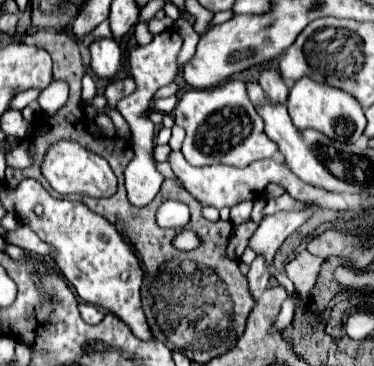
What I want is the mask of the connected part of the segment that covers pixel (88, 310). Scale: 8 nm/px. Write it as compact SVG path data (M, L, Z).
M79 302L79 312L81 312L81 318L87 322L87 324L99 324L103 320L103 310L93 306L93 304L87 304L87 302Z

